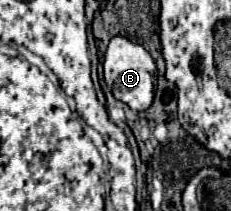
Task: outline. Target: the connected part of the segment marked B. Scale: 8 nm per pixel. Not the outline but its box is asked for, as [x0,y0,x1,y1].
[104,36,156,112]

